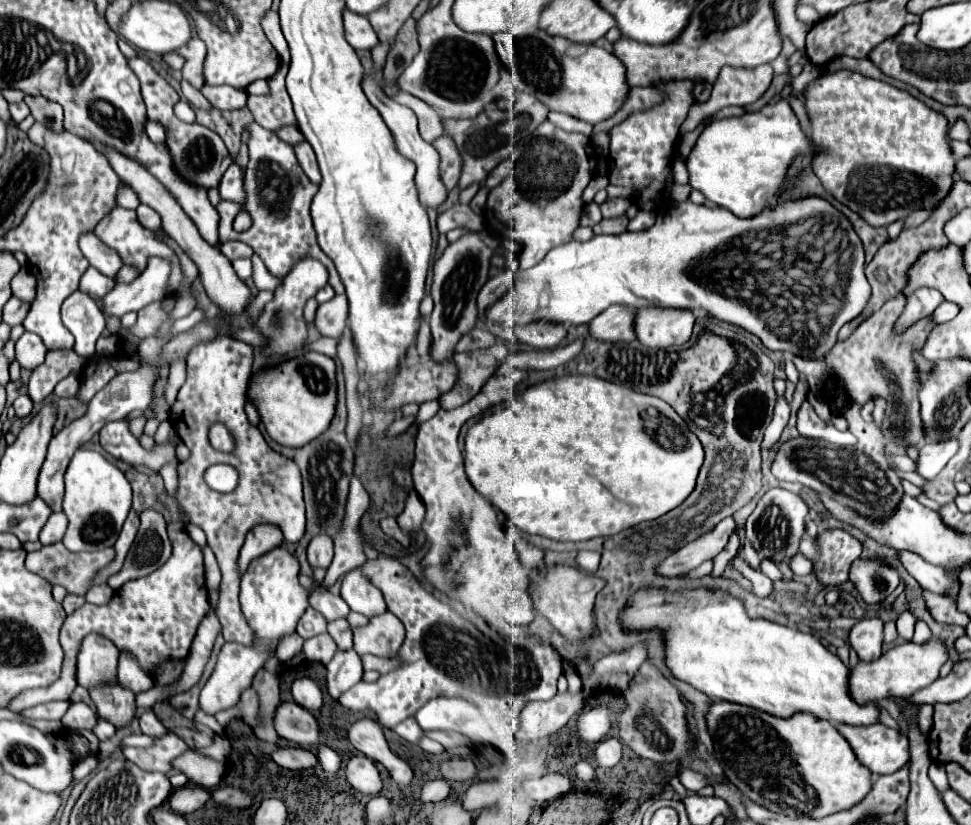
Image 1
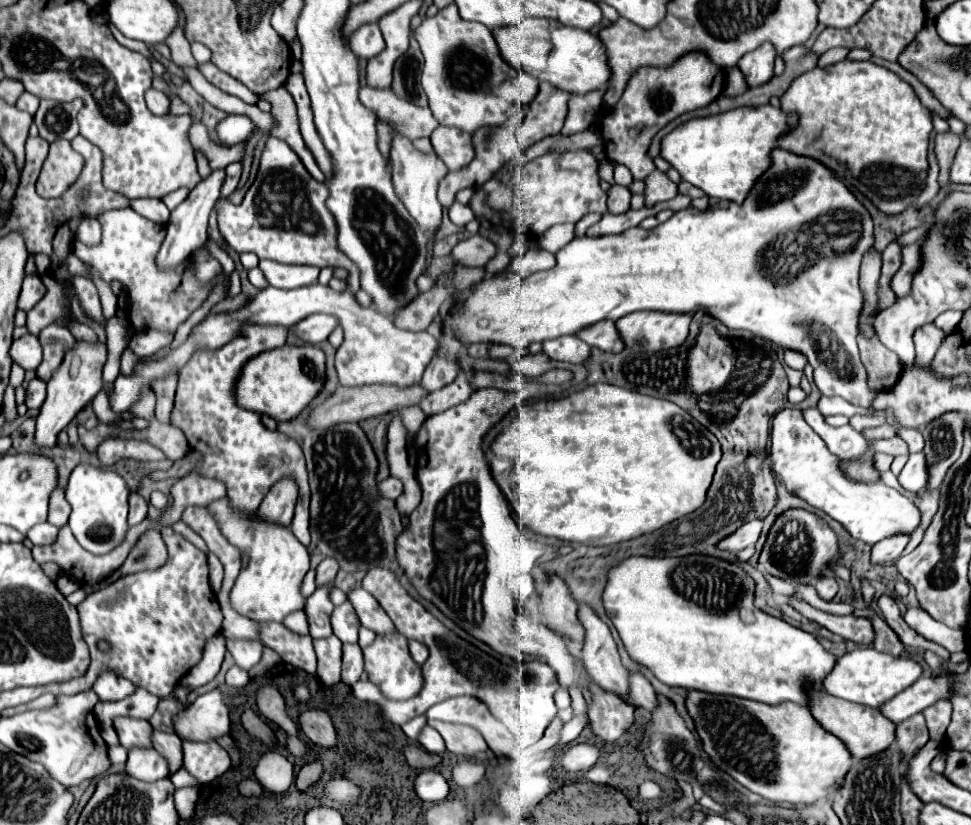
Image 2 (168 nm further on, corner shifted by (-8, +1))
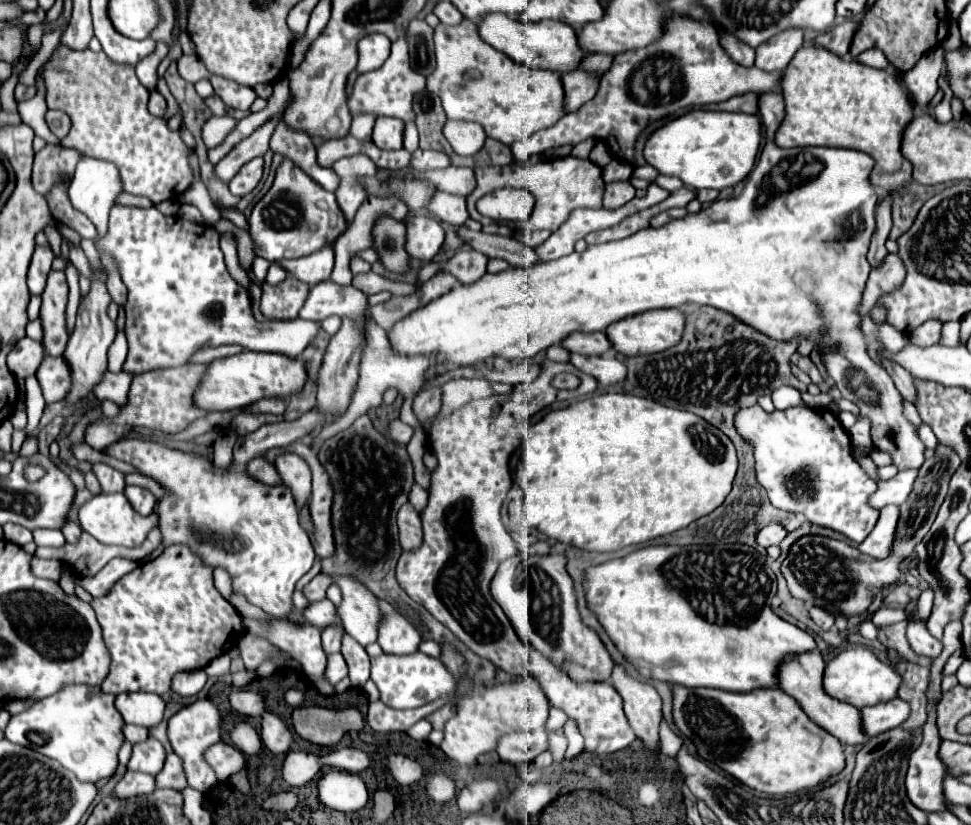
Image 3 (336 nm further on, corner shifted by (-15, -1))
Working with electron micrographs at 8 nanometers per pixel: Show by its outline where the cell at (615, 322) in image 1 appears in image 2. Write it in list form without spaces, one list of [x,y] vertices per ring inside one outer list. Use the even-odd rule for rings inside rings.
[[[602,320],[600,324],[592,324],[592,328],[584,328],[584,332],[578,332],[578,336],[584,338],[588,346],[596,346],[604,352],[624,350],[624,340],[614,320]]]

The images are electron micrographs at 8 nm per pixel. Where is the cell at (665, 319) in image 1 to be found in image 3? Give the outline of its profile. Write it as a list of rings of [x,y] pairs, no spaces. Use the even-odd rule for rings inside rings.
[[[679,308],[647,310],[643,314],[633,314],[631,318],[613,322],[611,326],[607,326],[605,334],[613,344],[615,352],[625,356],[635,356],[635,354],[653,354],[675,346],[675,342],[679,342],[679,338],[683,336],[683,326],[685,326],[685,314]]]

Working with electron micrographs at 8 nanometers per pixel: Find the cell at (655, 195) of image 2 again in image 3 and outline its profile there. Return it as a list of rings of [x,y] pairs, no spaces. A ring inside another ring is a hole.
[[[651,184],[645,198],[633,198],[631,202],[627,202],[625,206],[621,206],[621,208],[617,208],[617,210],[605,210],[605,208],[597,208],[597,210],[593,210],[593,208],[577,208],[577,210],[573,210],[573,212],[569,214],[569,218],[559,226],[557,232],[553,232],[541,246],[535,248],[535,252],[539,252],[539,258],[543,258],[543,262],[547,262],[547,260],[557,260],[557,258],[561,258],[561,256],[567,256],[567,254],[573,252],[575,242],[581,240],[581,238],[585,238],[589,232],[611,228],[611,226],[619,224],[623,218],[627,218],[627,216],[631,216],[631,214],[635,214],[635,212],[641,212],[641,210],[645,210],[645,208],[651,208],[651,206],[659,204],[659,202],[665,200],[667,196],[669,196],[667,190],[659,188],[657,184]]]

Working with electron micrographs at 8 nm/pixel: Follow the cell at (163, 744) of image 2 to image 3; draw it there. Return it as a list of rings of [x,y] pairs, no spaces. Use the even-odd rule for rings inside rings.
[[[169,754],[165,760],[163,770],[155,778],[157,788],[173,788],[173,790],[183,790],[187,788],[187,778],[183,774],[183,764],[179,762],[177,754]]]

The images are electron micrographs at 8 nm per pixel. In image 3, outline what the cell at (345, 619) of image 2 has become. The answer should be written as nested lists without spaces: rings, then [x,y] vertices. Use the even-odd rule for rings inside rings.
[[[343,574],[329,576],[343,592],[343,602],[339,604],[339,618],[345,632],[353,636],[361,646],[373,644],[377,640],[381,620],[379,598],[357,578],[347,578]]]

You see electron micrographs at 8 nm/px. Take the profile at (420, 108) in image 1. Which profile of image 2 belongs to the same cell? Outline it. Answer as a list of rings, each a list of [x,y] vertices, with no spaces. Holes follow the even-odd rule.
[[[360,88],[360,100],[368,104],[368,108],[374,108],[378,112],[380,120],[394,122],[400,132],[404,132],[408,138],[430,138],[430,134],[440,126],[438,120],[434,120],[434,114],[430,108],[422,108],[406,102],[404,98],[396,96],[392,88]]]

